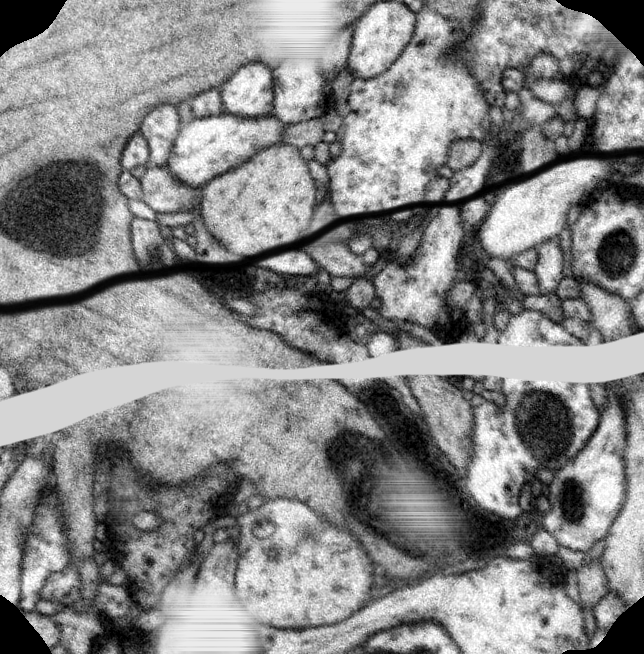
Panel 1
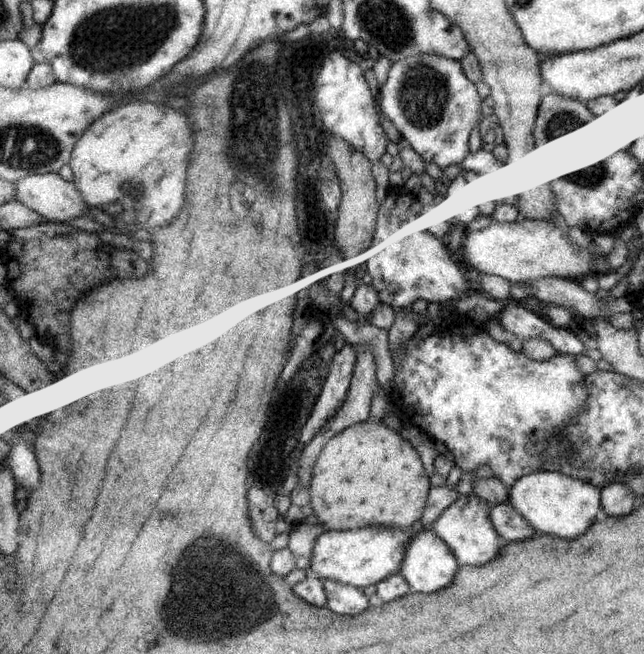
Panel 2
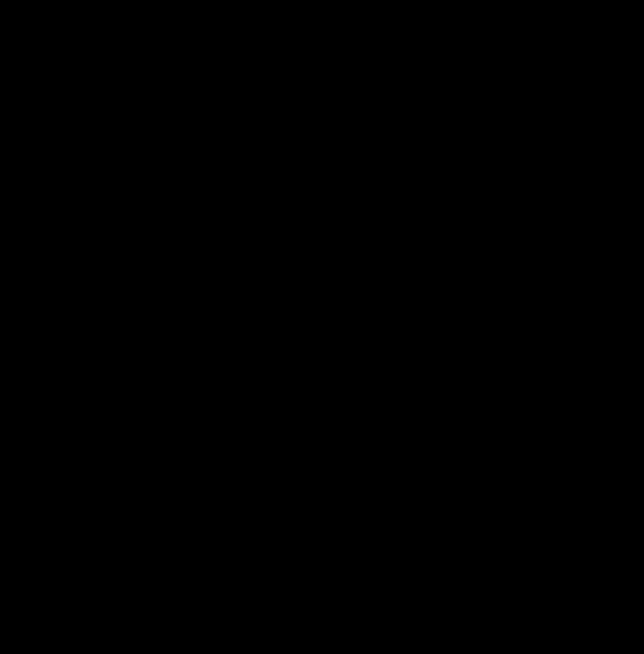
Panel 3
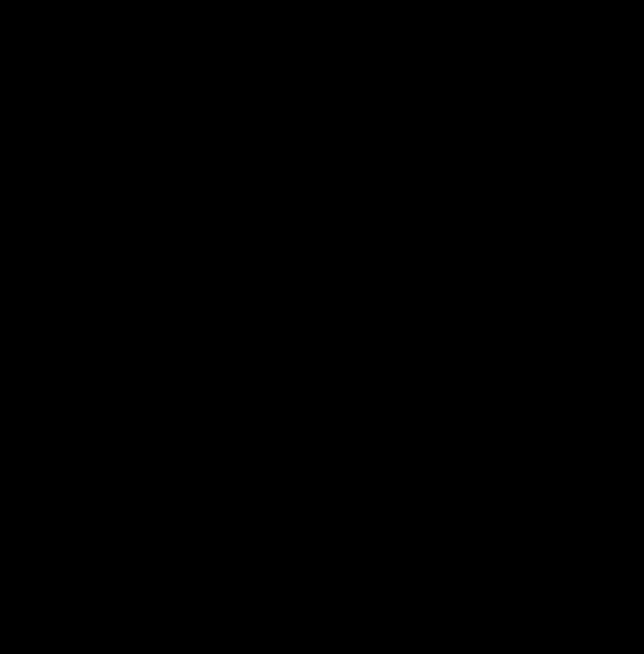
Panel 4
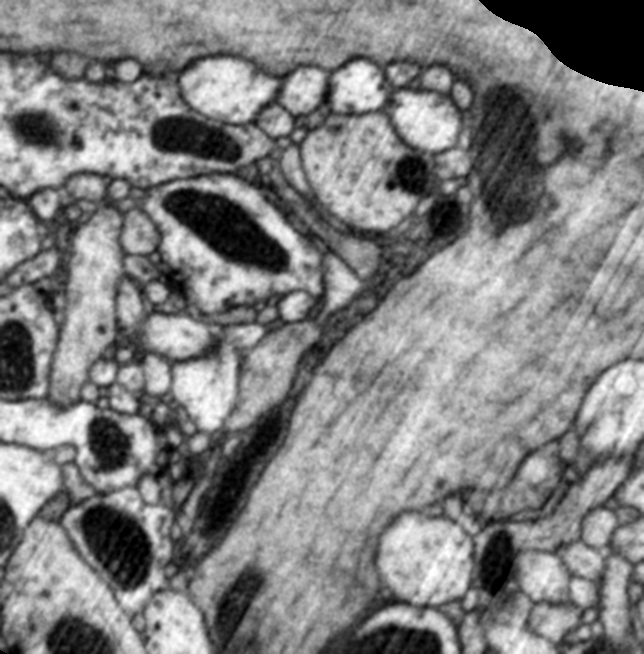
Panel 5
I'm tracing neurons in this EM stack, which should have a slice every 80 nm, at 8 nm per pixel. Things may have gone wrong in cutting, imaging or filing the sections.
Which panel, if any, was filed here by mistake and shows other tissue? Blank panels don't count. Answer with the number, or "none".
none

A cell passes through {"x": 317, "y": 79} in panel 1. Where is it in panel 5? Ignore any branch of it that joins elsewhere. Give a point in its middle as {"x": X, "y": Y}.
{"x": 302, "y": 89}

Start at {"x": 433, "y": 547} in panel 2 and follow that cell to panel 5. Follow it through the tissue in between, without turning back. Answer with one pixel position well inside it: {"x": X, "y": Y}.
{"x": 358, "y": 86}

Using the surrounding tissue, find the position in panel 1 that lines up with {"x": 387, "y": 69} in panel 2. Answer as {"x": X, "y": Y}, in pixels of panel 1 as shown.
{"x": 539, "y": 461}

